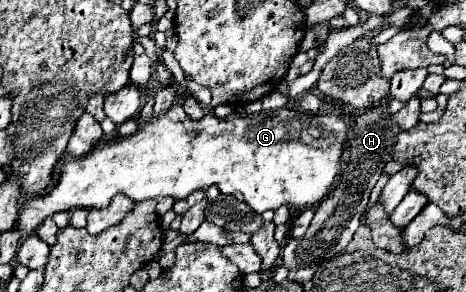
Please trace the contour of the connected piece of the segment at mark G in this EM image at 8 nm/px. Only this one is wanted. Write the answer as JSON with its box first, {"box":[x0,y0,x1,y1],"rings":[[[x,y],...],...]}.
{"box":[16,105,348,233],"rings":[[[172,105],[164,115],[160,117],[152,117],[148,123],[140,125],[140,129],[130,135],[130,137],[114,137],[114,139],[108,139],[108,141],[98,141],[86,155],[82,157],[76,157],[76,159],[66,159],[60,167],[60,177],[58,177],[58,183],[44,195],[38,195],[38,197],[30,197],[22,211],[20,211],[20,217],[18,217],[18,223],[16,223],[16,231],[22,231],[22,233],[32,233],[40,227],[40,223],[44,223],[44,219],[52,217],[54,213],[58,211],[70,211],[70,209],[76,209],[76,207],[84,207],[84,209],[102,209],[102,207],[108,207],[108,203],[112,201],[114,195],[118,193],[124,193],[126,197],[134,199],[134,201],[146,201],[146,199],[164,199],[164,197],[172,197],[172,199],[186,199],[190,193],[198,191],[198,189],[208,189],[212,185],[218,185],[218,189],[226,195],[236,195],[240,193],[244,197],[244,201],[256,211],[256,213],[264,213],[266,209],[272,209],[276,211],[278,207],[282,205],[288,205],[288,207],[316,207],[334,187],[334,179],[336,179],[336,173],[338,173],[338,167],[340,167],[340,157],[342,157],[342,149],[344,149],[344,141],[346,141],[346,133],[348,127],[344,125],[344,121],[336,115],[308,115],[308,113],[302,113],[302,111],[294,111],[294,109],[288,109],[288,107],[282,107],[282,109],[276,109],[276,111],[262,111],[258,115],[252,115],[252,117],[244,117],[244,115],[228,115],[226,119],[218,119],[216,115],[204,115],[202,119],[198,121],[192,121],[188,119],[188,115],[184,113],[182,105]]]}

